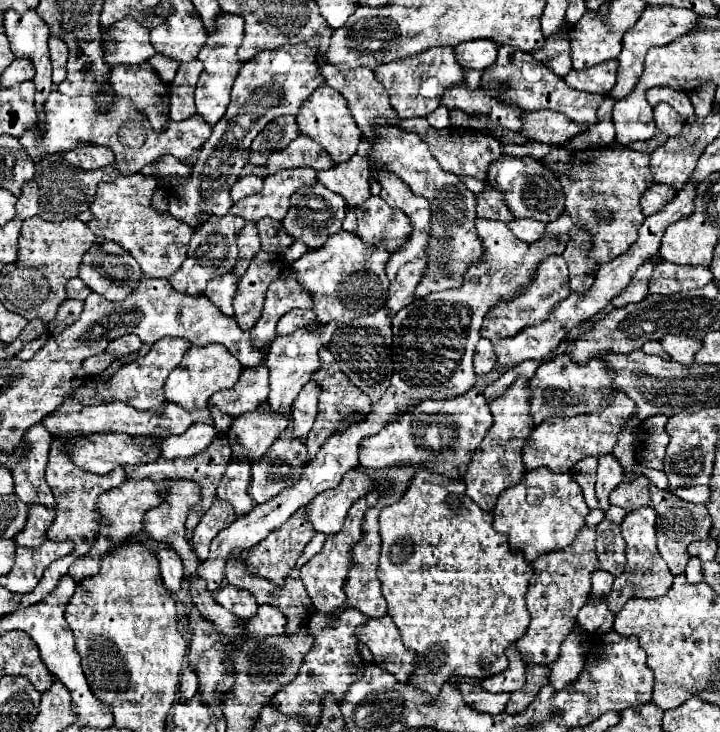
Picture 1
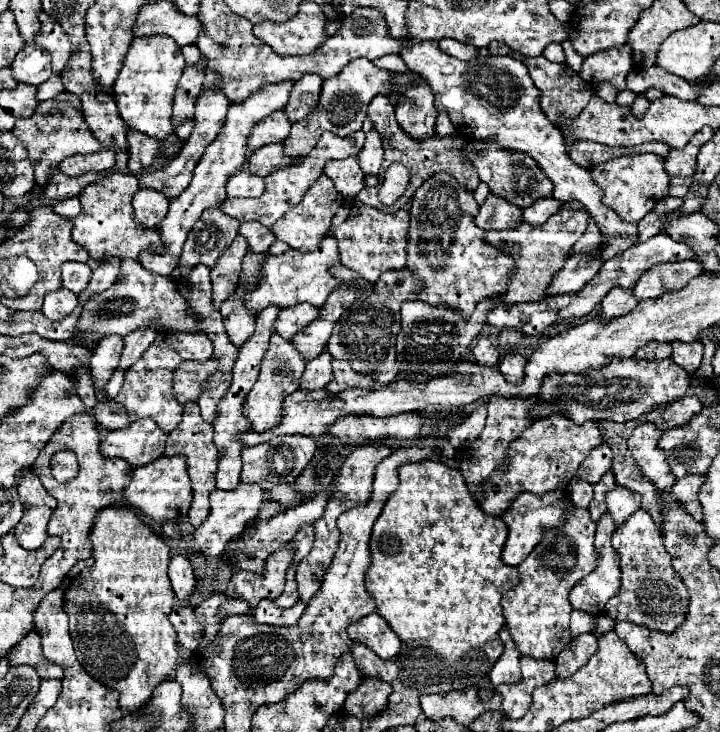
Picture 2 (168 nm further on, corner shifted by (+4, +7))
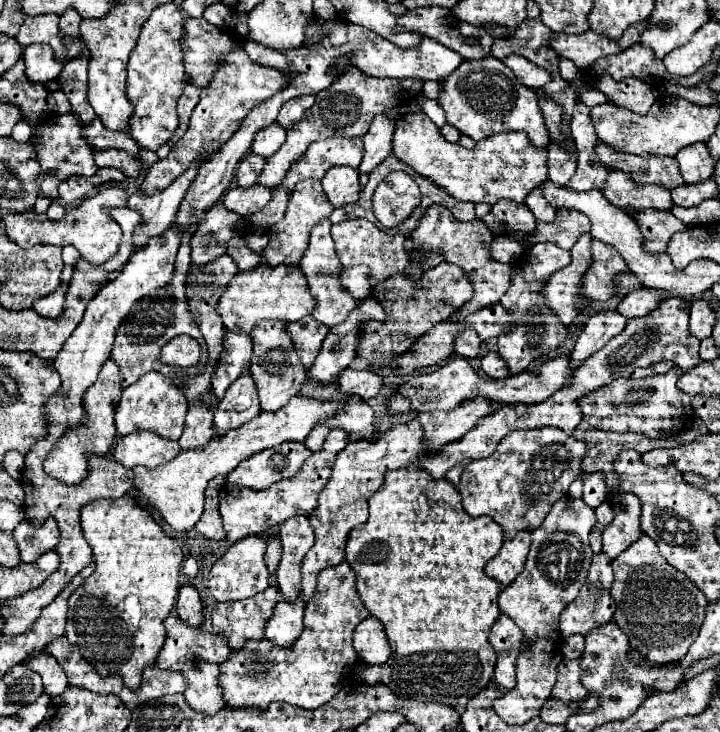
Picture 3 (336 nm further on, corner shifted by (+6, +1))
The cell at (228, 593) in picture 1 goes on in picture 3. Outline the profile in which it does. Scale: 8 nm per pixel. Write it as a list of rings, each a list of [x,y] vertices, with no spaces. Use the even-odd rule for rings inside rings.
[[[169,616],[165,620],[165,630],[165,646],[155,658],[157,668],[167,670],[185,656],[199,656],[213,664],[221,664],[229,658],[229,646],[225,646],[221,638],[215,638],[215,634],[207,634],[205,626],[193,630],[191,626],[185,626],[185,622],[181,622],[177,616]]]

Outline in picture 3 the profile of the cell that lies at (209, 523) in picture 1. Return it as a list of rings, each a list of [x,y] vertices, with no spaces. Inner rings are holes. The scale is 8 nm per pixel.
[[[333,428],[319,452],[313,452],[307,462],[301,466],[301,470],[295,474],[295,478],[281,480],[277,484],[271,484],[265,490],[251,490],[241,488],[235,484],[225,484],[219,498],[219,512],[223,518],[223,526],[227,532],[227,542],[237,542],[245,536],[263,534],[265,530],[271,530],[279,524],[283,524],[291,516],[309,516],[317,508],[317,496],[323,490],[325,482],[329,480],[329,468],[335,462],[335,456],[349,444],[349,434],[341,428]]]

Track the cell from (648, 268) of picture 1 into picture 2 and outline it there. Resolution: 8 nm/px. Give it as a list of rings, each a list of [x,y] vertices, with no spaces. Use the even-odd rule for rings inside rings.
[[[613,288],[601,302],[601,310],[599,314],[603,316],[603,320],[611,320],[615,316],[623,316],[627,312],[631,312],[637,306],[637,298],[633,294],[631,288]]]

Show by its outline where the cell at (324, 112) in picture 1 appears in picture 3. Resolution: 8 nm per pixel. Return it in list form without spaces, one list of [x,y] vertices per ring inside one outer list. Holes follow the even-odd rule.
[[[299,96],[299,98],[285,102],[279,110],[277,124],[281,124],[283,128],[291,128],[305,116],[305,112],[313,106],[313,102],[315,102],[315,96]]]

